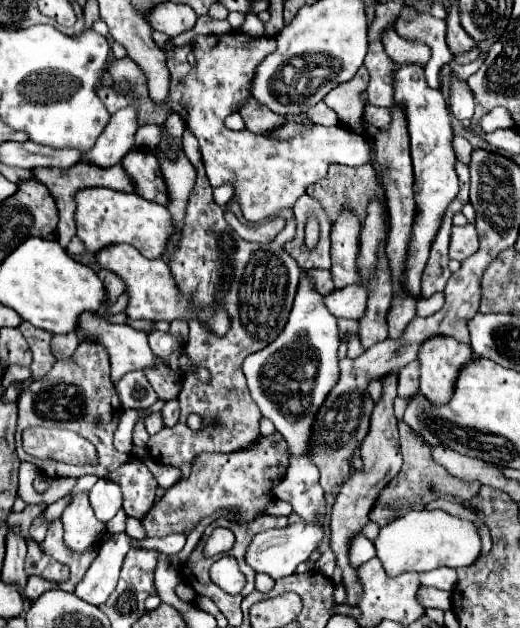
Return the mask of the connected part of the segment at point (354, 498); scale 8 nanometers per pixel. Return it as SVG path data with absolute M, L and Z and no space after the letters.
M385 376L383 378L383 396L379 404L373 408L371 414L371 426L369 434L365 436L361 444L361 460L363 470L355 470L345 484L341 486L341 492L335 498L333 512L331 512L331 550L337 554L337 568L343 572L343 586L347 588L347 604L355 606L359 598L359 582L357 582L357 570L349 566L349 538L355 532L361 532L361 528L369 522L371 506L375 504L375 498L379 492L391 482L391 478L401 470L401 450L399 450L399 432L397 432L397 418L393 414L393 400L397 396L397 378Z

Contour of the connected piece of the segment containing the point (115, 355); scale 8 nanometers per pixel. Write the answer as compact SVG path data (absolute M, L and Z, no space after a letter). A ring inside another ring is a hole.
M83 314L79 332L95 336L97 342L107 348L113 382L131 370L151 368L157 362L157 356L149 348L147 334L127 324L109 324L99 314Z

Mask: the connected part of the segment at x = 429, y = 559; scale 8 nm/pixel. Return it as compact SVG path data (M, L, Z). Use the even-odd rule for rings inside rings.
M411 510L383 526L379 536L373 540L373 546L387 576L399 576L403 572L429 572L439 566L471 566L481 554L477 528L471 522L451 518L445 510Z

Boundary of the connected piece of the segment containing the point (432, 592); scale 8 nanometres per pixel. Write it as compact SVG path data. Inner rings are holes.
M421 586L417 592L417 600L423 608L441 608L441 610L449 610L451 608L451 594L437 590L437 588L427 588Z

